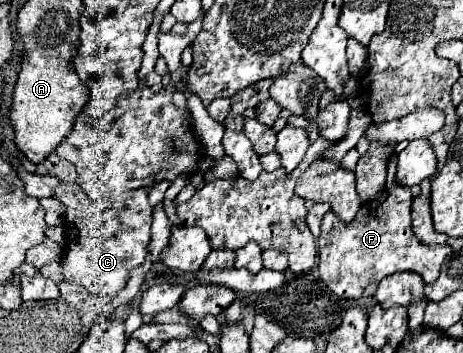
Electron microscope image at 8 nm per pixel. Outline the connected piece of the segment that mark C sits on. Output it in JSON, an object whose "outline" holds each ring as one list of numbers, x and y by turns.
{"outline":[[60,183,52,197,66,205,68,243,62,257,64,279,82,285,98,297,116,295,122,291,130,279,130,271,142,265,148,255,152,227,148,189,138,189,132,197,124,197,122,203,104,211,100,211,100,203,90,201,76,183]]}

